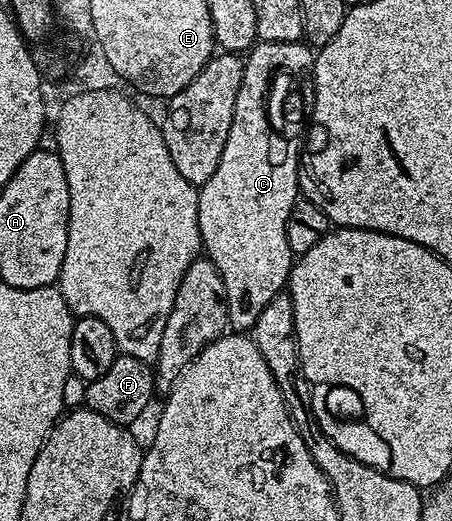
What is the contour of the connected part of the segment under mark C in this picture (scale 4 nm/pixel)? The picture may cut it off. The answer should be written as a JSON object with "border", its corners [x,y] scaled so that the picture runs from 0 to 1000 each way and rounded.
{"border":[[[573,79],[553,92],[540,113],[544,123],[540,155],[531,155],[531,179],[522,179],[522,209],[513,217],[513,248],[504,248],[504,271],[496,271],[496,294],[487,294],[487,317],[478,317],[478,332],[469,332],[469,340],[460,340],[460,347],[445,353],[438,370],[438,430],[447,457],[447,482],[454,495],[467,497],[478,509],[478,516],[487,516],[487,532],[496,539],[500,557],[500,610],[507,626],[527,639],[544,639],[560,631],[566,624],[566,608],[575,608],[575,601],[584,601],[593,578],[602,578],[602,570],[626,564],[642,541],[642,518],[650,512],[655,491],[637,470],[637,409],[646,409],[646,393],[664,380],[659,273],[668,267],[668,250],[675,248],[677,236],[681,244],[681,223],[688,219],[695,196],[695,107],[697,100],[668,79],[657,83],[582,83]]]}

